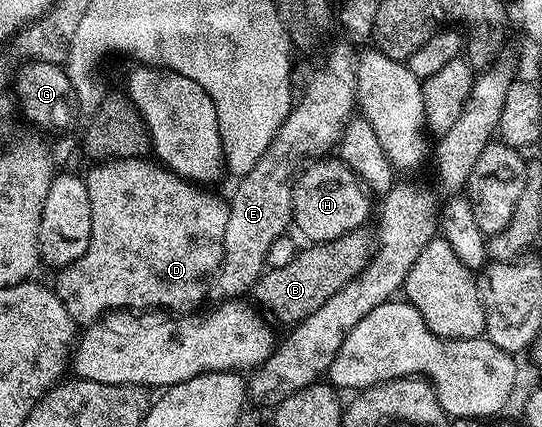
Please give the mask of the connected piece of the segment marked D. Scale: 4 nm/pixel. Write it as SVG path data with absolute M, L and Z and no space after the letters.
M140 156L105 161L84 174L91 199L91 243L75 263L56 270L57 282L51 285L63 307L67 307L67 315L78 326L88 327L114 311L161 310L173 315L193 311L201 300L206 300L207 282L221 266L228 204L174 176L154 160L145 160Z

